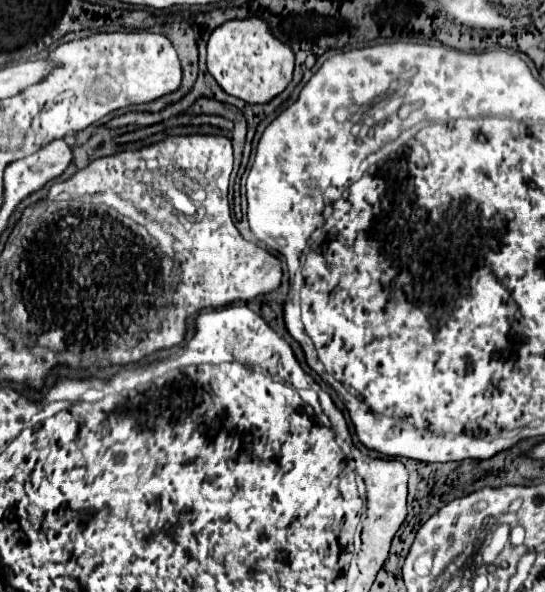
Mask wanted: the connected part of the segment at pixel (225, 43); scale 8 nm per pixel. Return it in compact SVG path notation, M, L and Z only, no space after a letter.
M261 18L231 20L213 30L207 42L207 69L221 90L247 104L267 104L291 82L295 56L289 46L275 40Z

